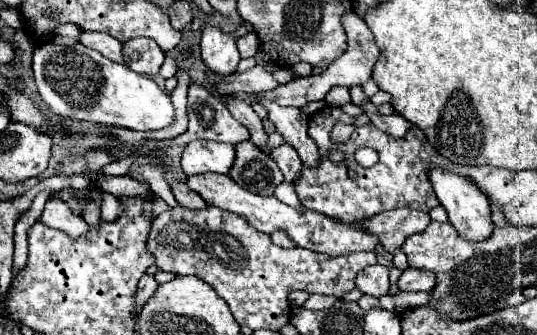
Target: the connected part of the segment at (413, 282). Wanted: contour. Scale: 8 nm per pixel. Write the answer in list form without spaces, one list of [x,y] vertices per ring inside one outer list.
[[[408,267],[400,279],[398,279],[398,287],[402,291],[432,291],[432,287],[436,285],[432,271],[424,271],[424,269],[412,269]]]

